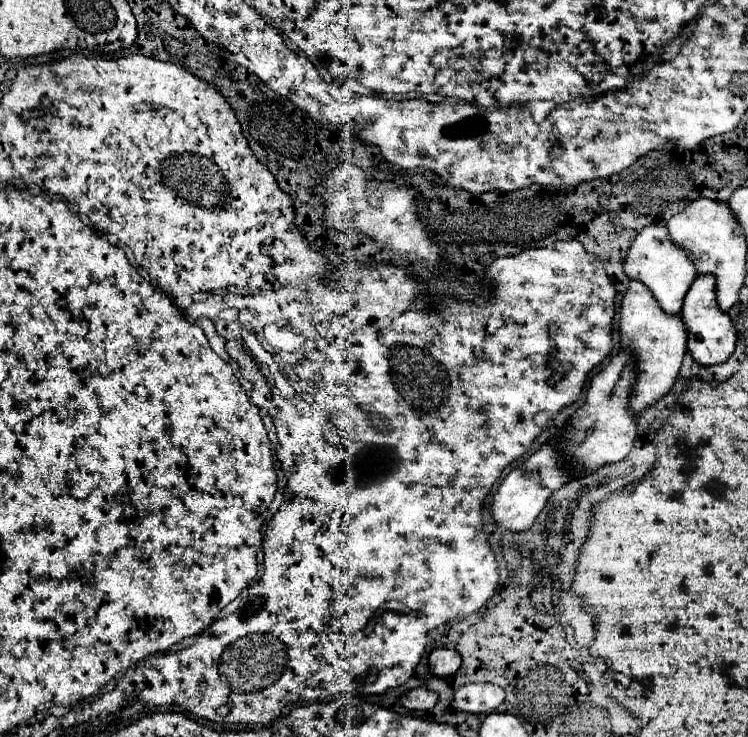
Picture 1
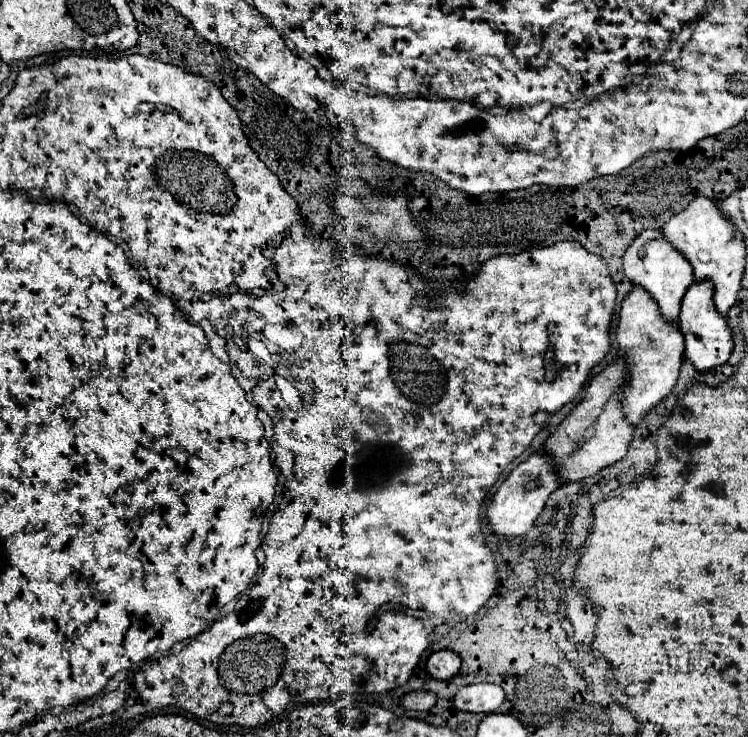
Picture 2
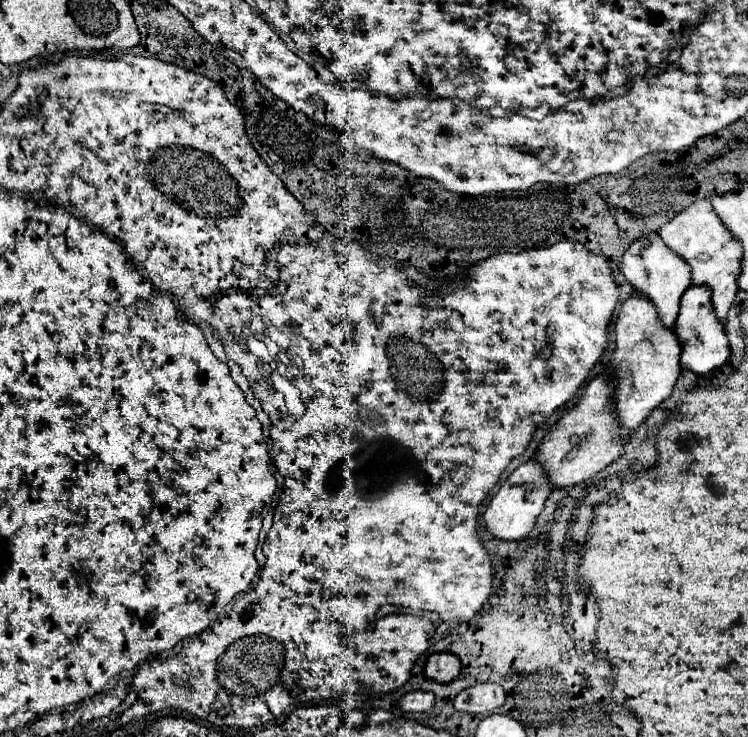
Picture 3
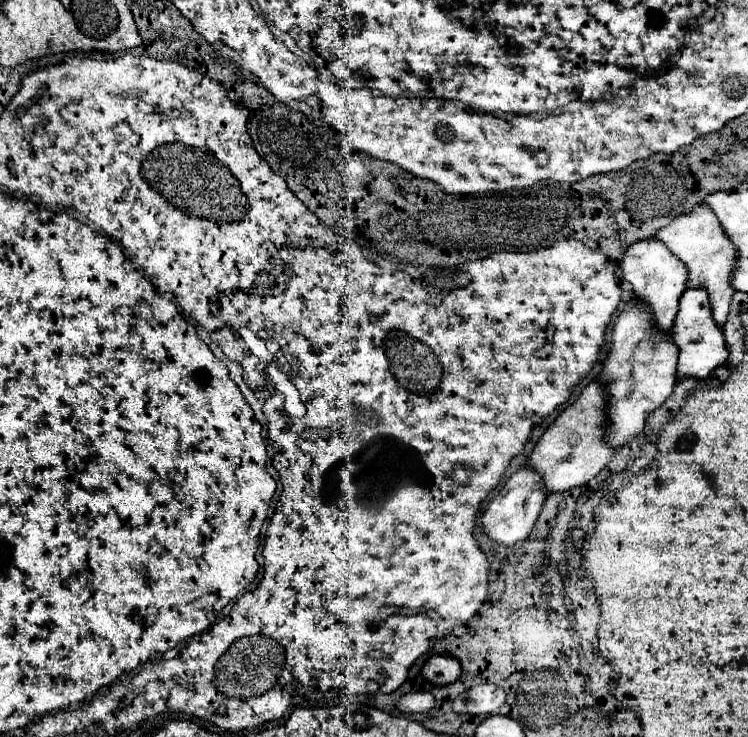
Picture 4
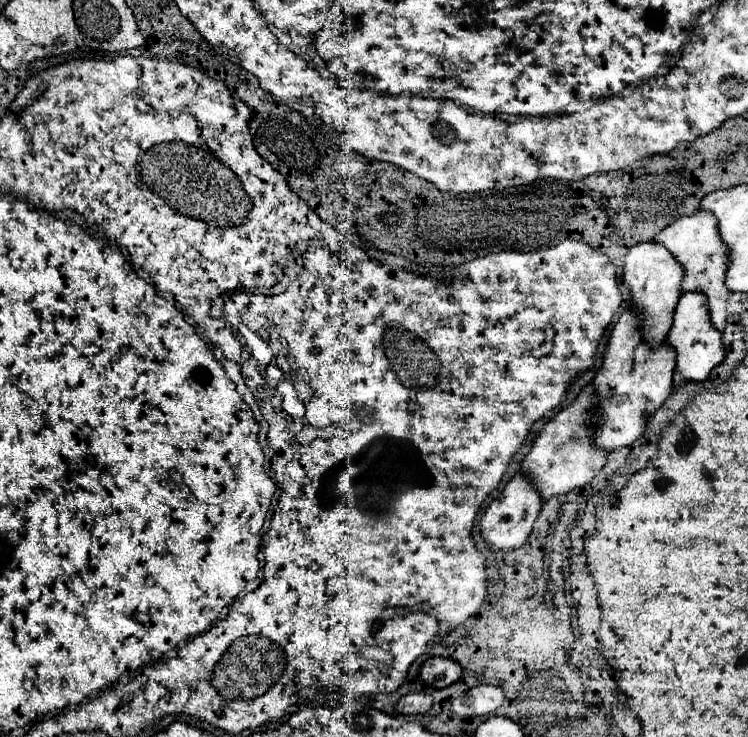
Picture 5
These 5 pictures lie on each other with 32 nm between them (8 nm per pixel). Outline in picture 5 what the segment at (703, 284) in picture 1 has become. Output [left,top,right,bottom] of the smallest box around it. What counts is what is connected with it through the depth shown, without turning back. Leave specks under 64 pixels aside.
[668,292,724,388]

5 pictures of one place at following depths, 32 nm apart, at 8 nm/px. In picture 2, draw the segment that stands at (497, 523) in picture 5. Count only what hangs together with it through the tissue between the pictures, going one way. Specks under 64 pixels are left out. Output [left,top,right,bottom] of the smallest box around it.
[488,454,558,536]

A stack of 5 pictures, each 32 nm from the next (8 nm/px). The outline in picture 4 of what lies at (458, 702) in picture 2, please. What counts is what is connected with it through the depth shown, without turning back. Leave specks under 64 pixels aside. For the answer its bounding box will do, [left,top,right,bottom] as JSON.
[452,684,504,716]

